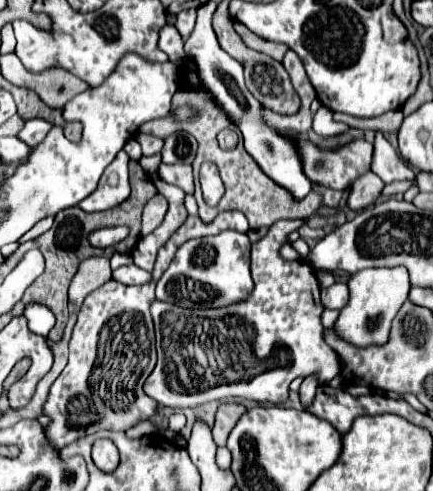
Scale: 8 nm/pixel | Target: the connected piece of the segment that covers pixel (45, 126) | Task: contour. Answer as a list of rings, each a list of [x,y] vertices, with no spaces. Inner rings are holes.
[[[29,119],[25,121],[25,125],[21,127],[21,131],[17,133],[17,137],[25,143],[25,145],[39,145],[39,141],[45,139],[47,131],[51,129],[51,125],[45,119]]]

